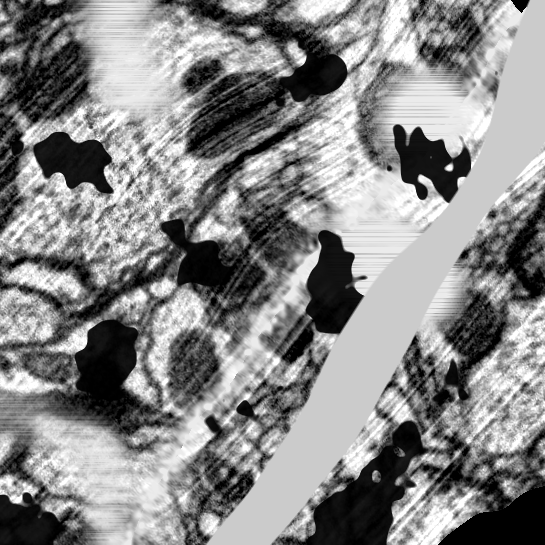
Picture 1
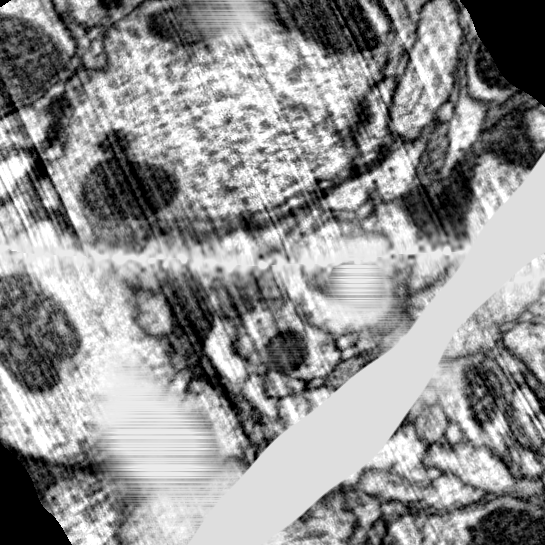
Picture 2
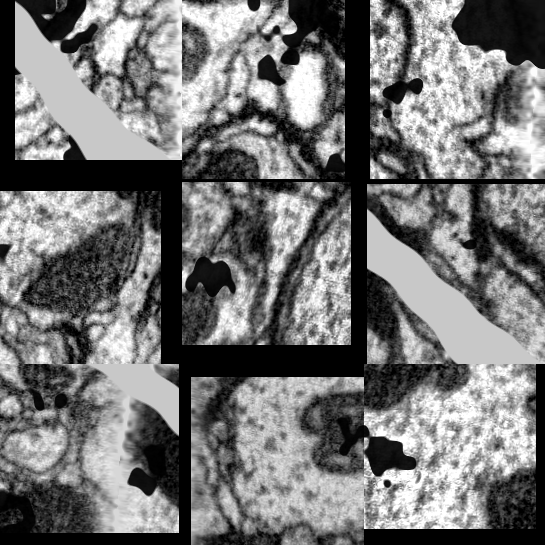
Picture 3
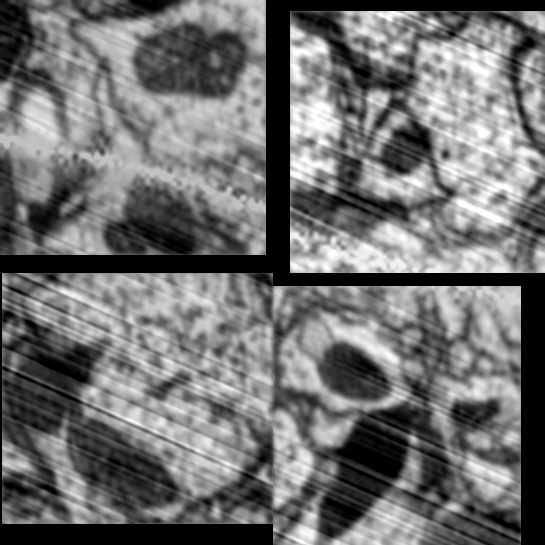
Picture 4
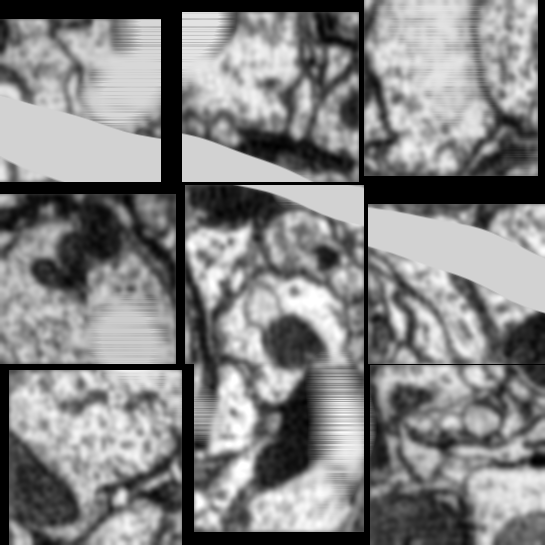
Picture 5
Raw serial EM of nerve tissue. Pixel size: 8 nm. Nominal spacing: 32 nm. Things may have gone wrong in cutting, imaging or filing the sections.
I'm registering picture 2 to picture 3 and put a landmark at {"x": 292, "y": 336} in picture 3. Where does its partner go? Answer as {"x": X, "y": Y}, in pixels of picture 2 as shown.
{"x": 310, "y": 183}

